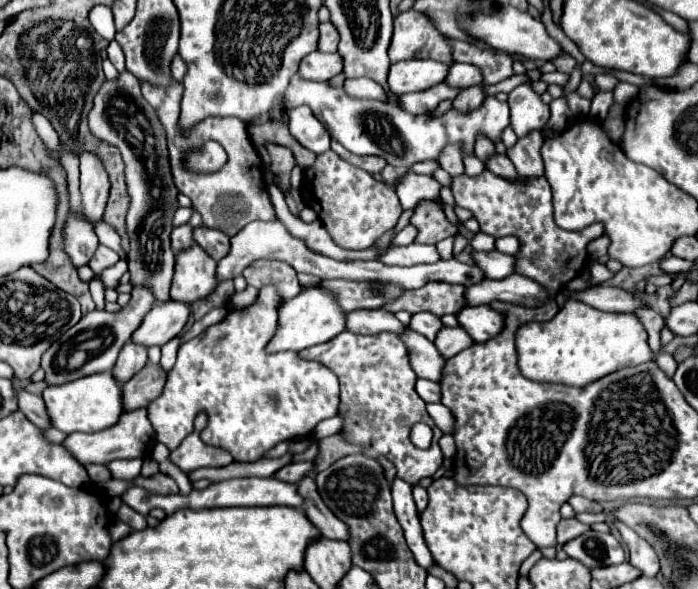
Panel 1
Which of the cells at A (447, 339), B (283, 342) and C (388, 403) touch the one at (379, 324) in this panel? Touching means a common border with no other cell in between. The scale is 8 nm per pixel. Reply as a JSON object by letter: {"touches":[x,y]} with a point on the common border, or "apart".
{"A":"apart","B":{"touches":[344,321]},"C":{"touches":[372,334]}}

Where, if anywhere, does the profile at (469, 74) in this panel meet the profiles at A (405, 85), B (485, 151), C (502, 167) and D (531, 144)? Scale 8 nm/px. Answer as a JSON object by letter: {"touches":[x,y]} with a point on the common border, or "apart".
{"A":{"touches":[446,74]},"B":"apart","C":"apart","D":"apart"}

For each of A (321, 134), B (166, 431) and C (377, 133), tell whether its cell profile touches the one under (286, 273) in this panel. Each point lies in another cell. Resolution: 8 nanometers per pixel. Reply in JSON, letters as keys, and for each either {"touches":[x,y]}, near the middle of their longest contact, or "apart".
{"A":"apart","B":{"touches":[274,289]},"C":"apart"}

